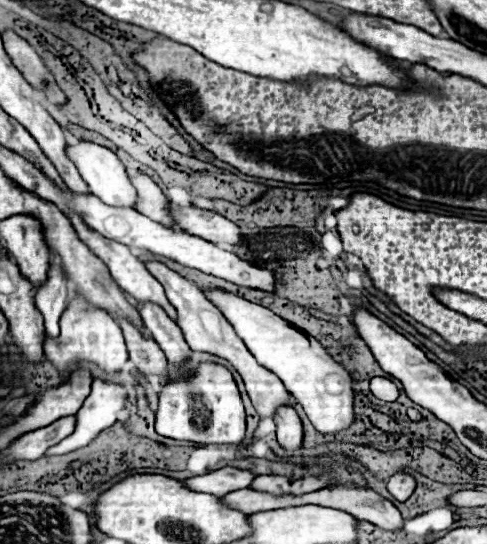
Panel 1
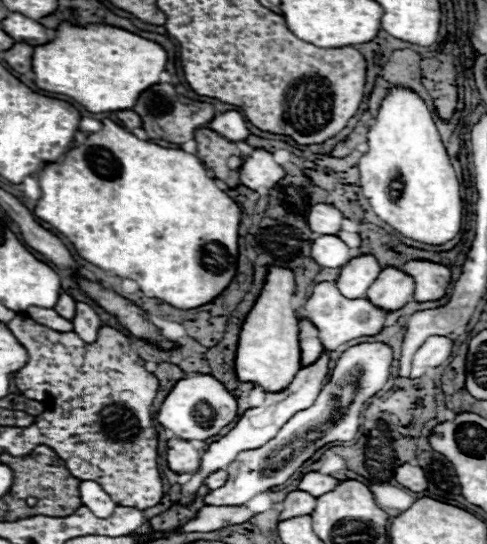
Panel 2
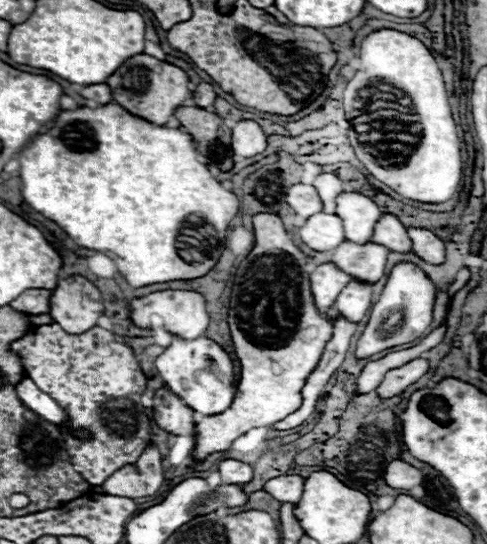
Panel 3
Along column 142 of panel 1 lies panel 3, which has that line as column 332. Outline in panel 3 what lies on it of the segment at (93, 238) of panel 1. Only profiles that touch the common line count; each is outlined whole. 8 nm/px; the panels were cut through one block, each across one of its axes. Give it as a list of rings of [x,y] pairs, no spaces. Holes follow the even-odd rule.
[[[332,262],[320,264],[310,274],[310,288],[312,288],[312,296],[320,314],[324,314],[334,304],[336,296],[348,286],[348,282],[350,282],[350,276],[334,268]]]

